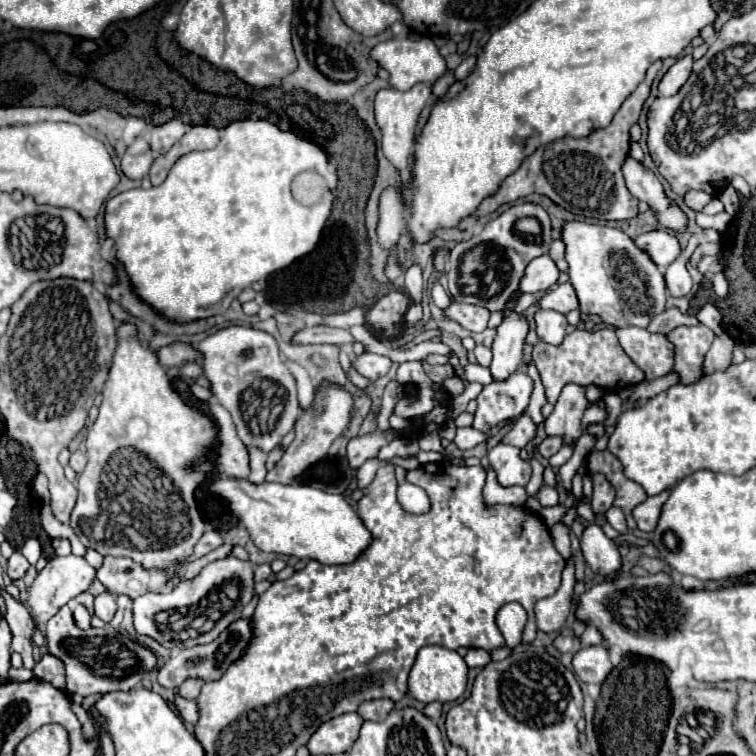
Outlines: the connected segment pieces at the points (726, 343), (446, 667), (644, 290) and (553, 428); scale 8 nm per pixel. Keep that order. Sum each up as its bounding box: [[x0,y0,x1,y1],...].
[[704,332,734,374],[408,646,468,704],[562,221,666,328],[544,384,588,466]]

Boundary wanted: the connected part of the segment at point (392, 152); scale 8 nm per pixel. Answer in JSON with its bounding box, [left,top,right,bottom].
[374,84,432,170]

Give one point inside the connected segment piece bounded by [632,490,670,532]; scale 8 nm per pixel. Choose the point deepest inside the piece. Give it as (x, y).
(646, 514)

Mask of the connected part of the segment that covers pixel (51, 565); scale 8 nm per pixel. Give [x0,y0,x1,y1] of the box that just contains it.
[26,554,96,628]

